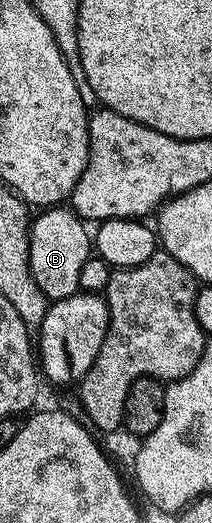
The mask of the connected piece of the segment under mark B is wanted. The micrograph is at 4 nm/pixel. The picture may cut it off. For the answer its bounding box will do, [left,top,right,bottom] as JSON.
[30,207,92,302]

